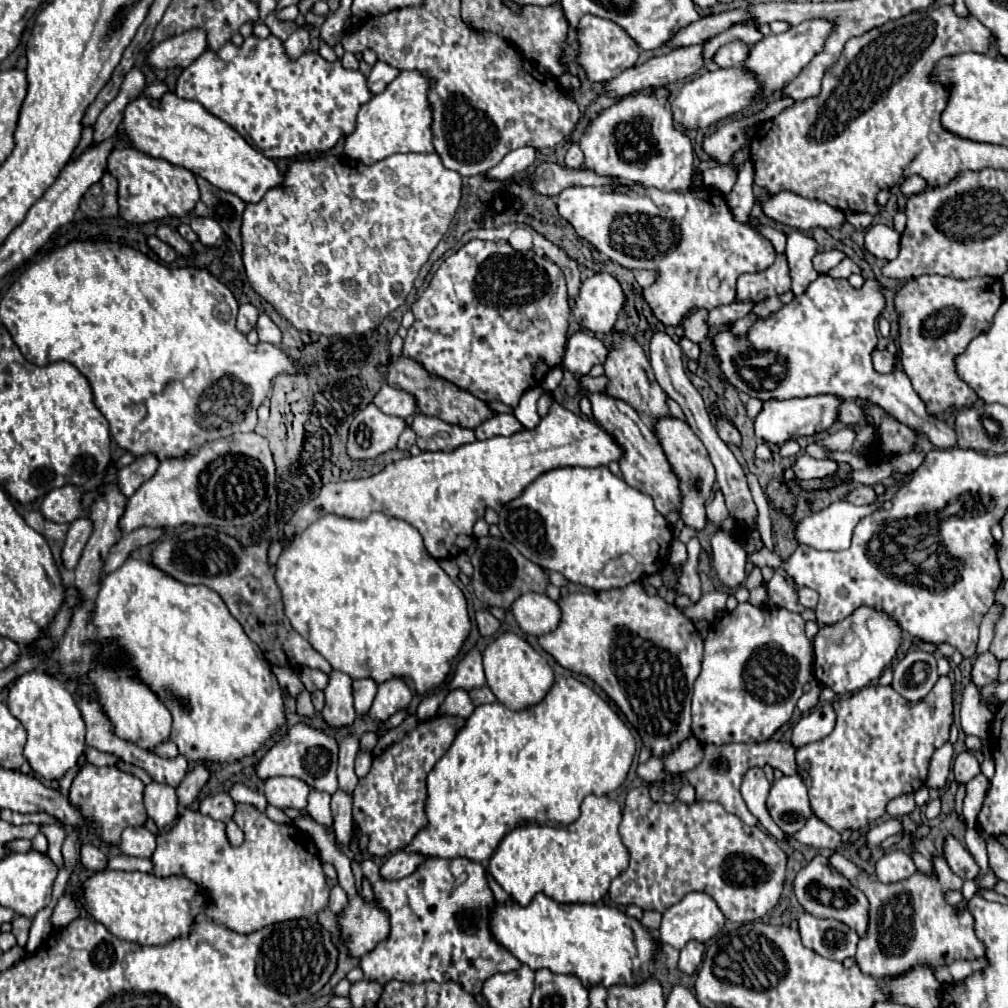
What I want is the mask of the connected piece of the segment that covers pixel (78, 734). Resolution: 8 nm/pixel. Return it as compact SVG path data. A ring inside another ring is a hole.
M32 670L20 676L8 694L10 712L22 722L28 732L24 758L32 770L44 780L60 780L84 752L84 720L68 684L48 670Z

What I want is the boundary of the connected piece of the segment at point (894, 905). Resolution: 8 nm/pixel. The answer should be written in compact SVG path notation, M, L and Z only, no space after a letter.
M934 858L932 864L938 874L936 878L916 872L912 878L882 884L868 874L868 892L864 894L870 902L870 924L868 934L858 942L856 952L856 962L864 974L880 980L904 974L916 964L928 964L936 970L940 964L984 956L984 944L974 934L970 912L956 914L954 908L944 902L946 892L961 891L963 880L950 870L944 858Z

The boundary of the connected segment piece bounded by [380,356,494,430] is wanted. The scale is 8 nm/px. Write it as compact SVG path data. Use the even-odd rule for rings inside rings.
M400 356L398 362L392 362L388 366L380 366L380 370L384 370L386 374L386 382L394 388L400 388L400 390L406 390L410 394L416 396L418 400L418 408L422 414L426 416L434 416L434 418L440 418L448 424L456 424L456 426L464 426L464 428L470 428L474 430L478 424L482 424L486 418L490 418L494 412L486 406L484 400L476 398L474 394L458 388L456 384L440 378L440 376L432 376L428 374L418 362L410 360L410 358L404 358Z

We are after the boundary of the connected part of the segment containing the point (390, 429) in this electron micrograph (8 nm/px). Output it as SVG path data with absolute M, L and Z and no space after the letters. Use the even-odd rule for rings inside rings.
M374 402L356 414L348 436L348 454L356 460L374 458L396 448L400 434L406 430L406 420L384 414Z

